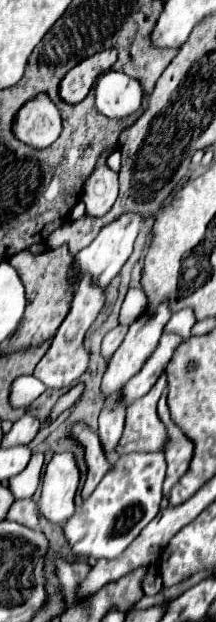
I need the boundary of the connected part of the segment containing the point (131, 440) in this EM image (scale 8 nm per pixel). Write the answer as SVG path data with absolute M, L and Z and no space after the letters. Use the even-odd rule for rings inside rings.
M162 372L160 380L152 386L152 390L126 410L124 434L116 448L118 454L162 450L166 430L156 414L156 402L160 400L164 388L166 388L166 374Z

